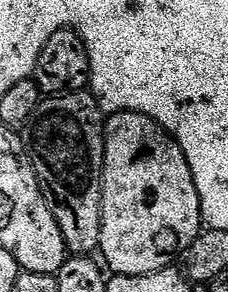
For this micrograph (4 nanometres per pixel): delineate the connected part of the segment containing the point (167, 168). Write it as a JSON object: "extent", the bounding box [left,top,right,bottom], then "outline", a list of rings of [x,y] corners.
{"extent":[98,112,203,276],"outline":[[[116,112],[105,121],[104,139],[102,141],[102,188],[100,187],[100,199],[102,201],[102,233],[98,239],[100,253],[106,259],[105,267],[115,276],[143,276],[152,274],[161,268],[171,267],[174,259],[181,257],[190,247],[192,242],[203,231],[202,211],[200,210],[200,194],[196,190],[196,182],[180,146],[175,142],[173,136],[169,136],[159,124],[152,118],[148,118],[142,112]]]}

